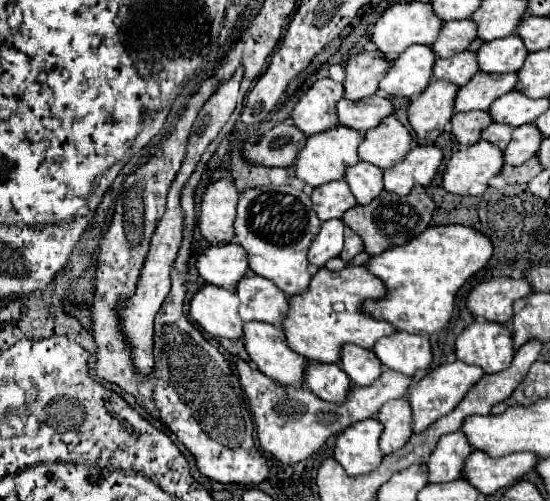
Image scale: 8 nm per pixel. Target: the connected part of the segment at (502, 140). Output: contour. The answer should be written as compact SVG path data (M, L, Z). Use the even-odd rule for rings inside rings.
M492 122L492 124L488 124L484 130L482 130L482 138L486 140L486 142L492 142L494 146L500 146L500 150L504 150L506 146L508 146L508 142L510 142L510 136L512 136L512 126L508 126L508 124L501 124Z

